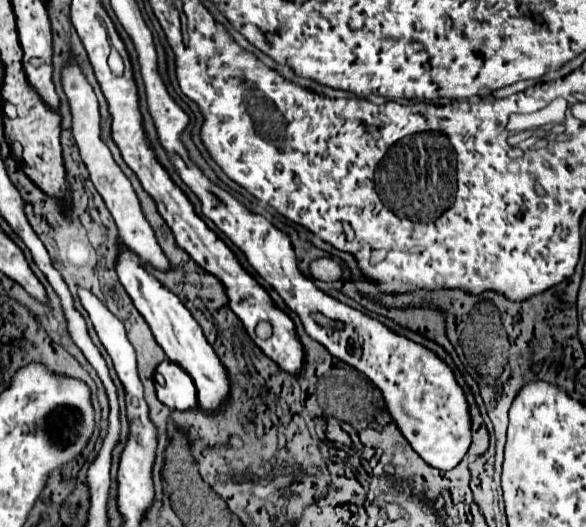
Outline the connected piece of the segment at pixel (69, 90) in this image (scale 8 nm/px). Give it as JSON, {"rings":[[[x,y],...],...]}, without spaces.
{"rings":[[[72,61],[64,71],[62,71],[62,83],[64,83],[64,93],[70,101],[70,109],[72,109],[72,131],[74,131],[74,139],[80,147],[80,155],[82,161],[86,163],[88,171],[90,171],[90,179],[94,183],[94,187],[98,189],[98,193],[102,195],[108,211],[112,213],[118,231],[120,231],[120,241],[126,245],[126,249],[130,249],[136,257],[140,257],[140,261],[150,263],[154,269],[168,273],[172,269],[168,257],[162,253],[156,237],[154,237],[154,229],[150,227],[150,223],[146,221],[144,213],[142,213],[142,205],[138,201],[138,195],[132,189],[130,179],[122,173],[120,165],[114,161],[110,149],[106,147],[106,143],[100,137],[100,111],[98,111],[98,99],[94,95],[94,89],[90,87],[90,83],[86,81],[86,77],[82,75],[82,71],[78,69],[78,65]]]}

